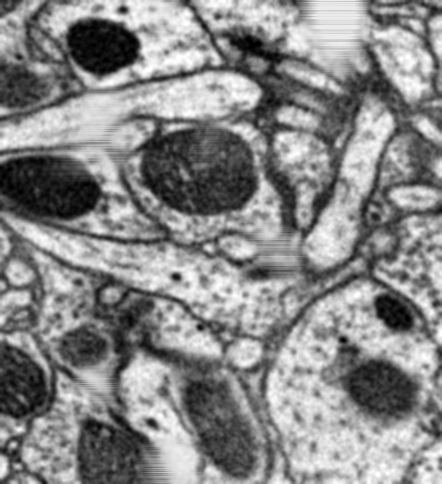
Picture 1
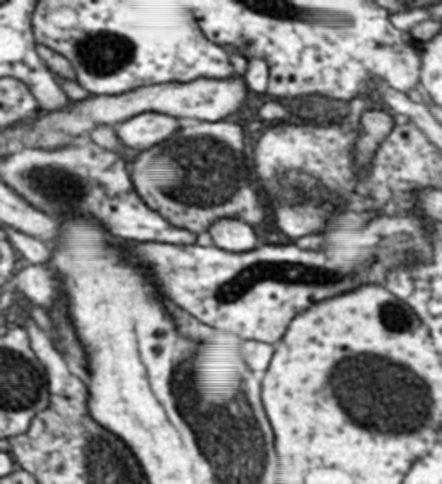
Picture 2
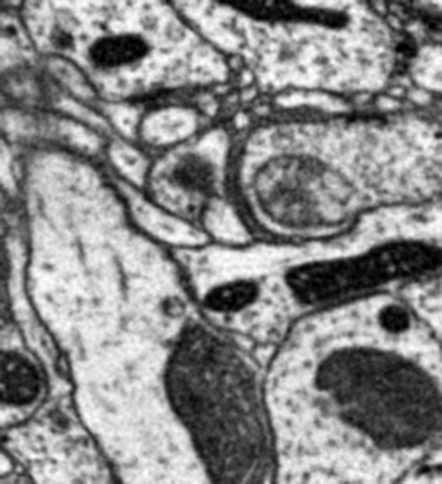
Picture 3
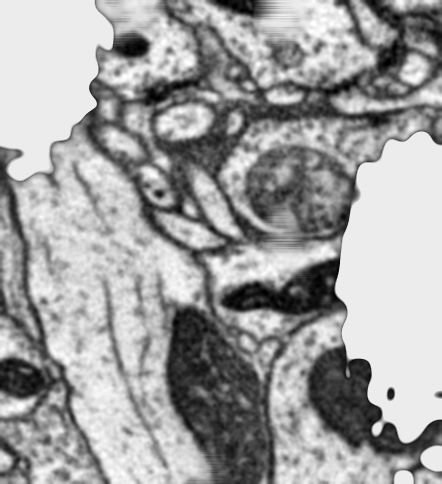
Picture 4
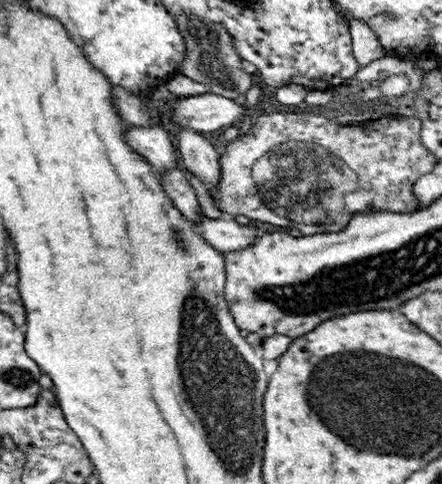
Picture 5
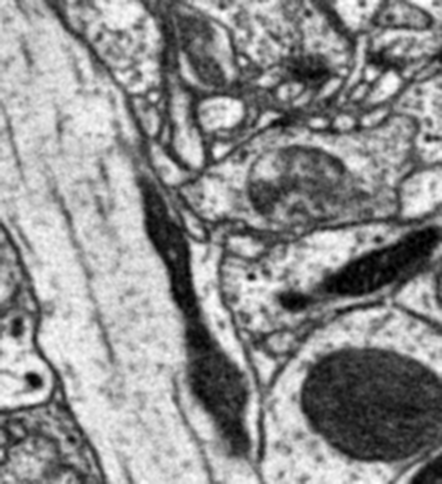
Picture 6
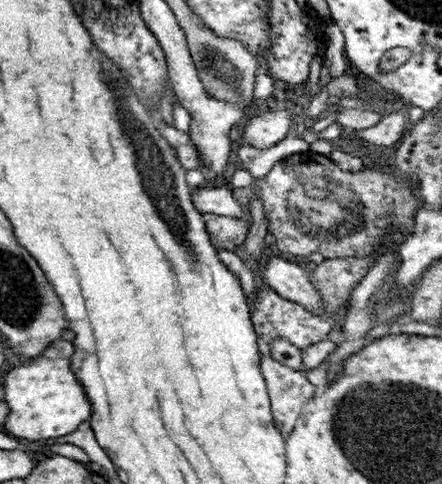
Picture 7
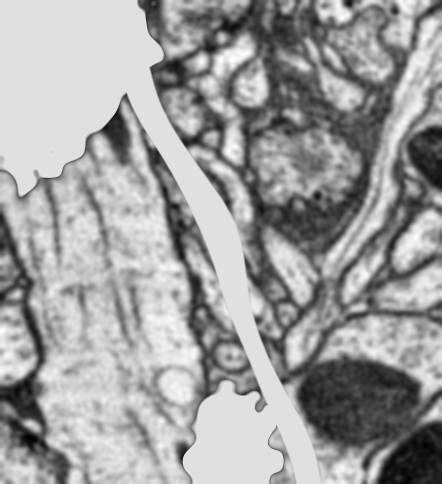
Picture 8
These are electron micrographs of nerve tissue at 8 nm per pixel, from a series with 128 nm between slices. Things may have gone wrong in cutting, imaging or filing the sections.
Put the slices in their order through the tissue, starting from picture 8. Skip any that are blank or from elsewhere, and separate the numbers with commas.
8, 7, 6, 5, 4, 3, 2, 1

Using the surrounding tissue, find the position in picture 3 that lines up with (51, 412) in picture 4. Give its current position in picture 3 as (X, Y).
(51, 412)

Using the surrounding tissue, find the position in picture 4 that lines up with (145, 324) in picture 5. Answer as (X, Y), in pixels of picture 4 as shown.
(142, 321)

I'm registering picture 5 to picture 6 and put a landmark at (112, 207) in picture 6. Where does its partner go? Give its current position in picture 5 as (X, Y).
(121, 207)

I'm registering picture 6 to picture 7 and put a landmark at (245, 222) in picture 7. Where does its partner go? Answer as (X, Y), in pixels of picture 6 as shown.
(219, 200)

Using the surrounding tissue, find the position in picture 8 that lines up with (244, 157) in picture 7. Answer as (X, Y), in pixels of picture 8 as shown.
(216, 112)

